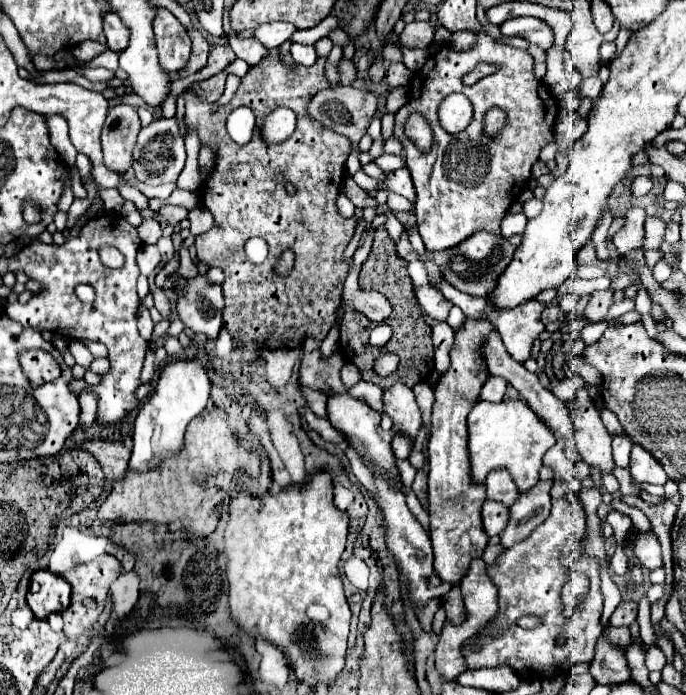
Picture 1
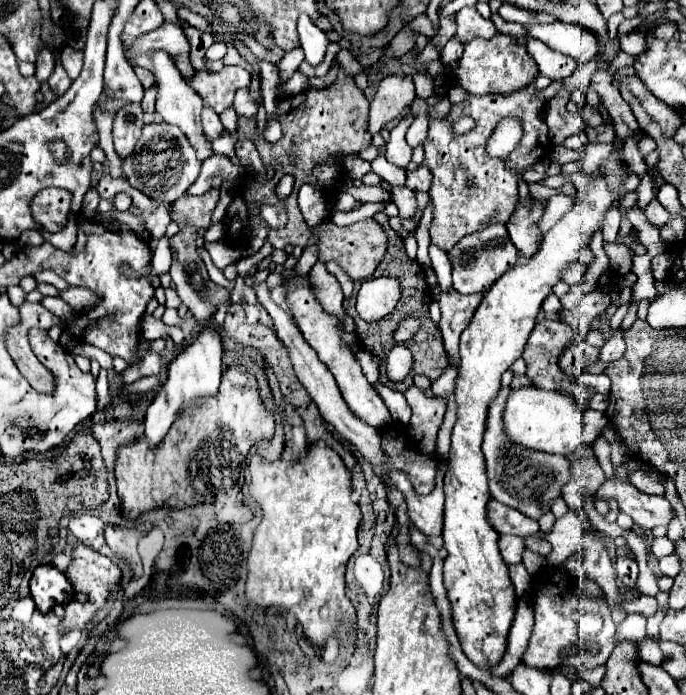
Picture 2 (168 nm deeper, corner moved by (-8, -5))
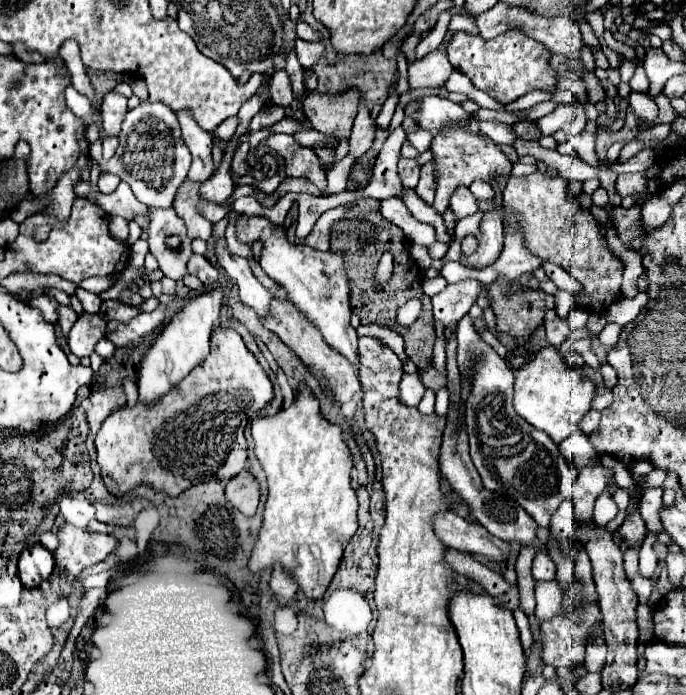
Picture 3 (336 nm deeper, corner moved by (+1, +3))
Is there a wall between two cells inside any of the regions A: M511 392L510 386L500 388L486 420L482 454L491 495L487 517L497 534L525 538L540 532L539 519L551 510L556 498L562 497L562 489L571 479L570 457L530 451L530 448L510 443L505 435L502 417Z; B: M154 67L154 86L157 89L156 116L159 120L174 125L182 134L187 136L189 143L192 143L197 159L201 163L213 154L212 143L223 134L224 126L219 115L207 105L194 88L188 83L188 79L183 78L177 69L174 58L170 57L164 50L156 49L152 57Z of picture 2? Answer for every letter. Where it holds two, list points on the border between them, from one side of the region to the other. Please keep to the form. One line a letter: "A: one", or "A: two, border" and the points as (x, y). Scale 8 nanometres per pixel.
A: two, border (491, 498), (512, 506), (538, 521)
B: two, border (204, 105), (201, 111), (201, 124), (203, 135), (210, 142)

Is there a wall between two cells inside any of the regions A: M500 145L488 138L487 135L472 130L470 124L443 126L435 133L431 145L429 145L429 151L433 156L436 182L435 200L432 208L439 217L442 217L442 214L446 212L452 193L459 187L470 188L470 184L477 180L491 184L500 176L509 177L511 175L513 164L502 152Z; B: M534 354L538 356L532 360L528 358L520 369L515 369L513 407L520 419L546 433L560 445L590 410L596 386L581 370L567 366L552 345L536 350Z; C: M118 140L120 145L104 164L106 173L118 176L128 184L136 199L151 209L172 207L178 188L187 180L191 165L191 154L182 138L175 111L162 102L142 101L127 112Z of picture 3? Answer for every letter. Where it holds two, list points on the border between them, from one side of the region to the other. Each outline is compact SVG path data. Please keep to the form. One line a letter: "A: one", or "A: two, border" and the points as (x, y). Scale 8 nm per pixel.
A: one
B: one
C: one

